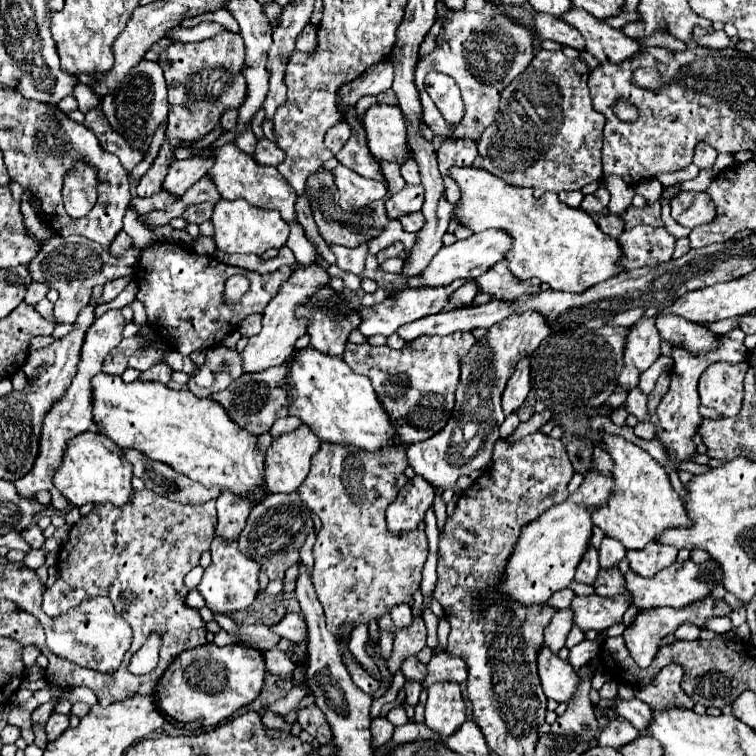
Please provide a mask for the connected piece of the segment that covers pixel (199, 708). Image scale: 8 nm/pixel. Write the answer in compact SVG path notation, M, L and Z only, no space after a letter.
M204 644L196 650L186 650L178 658L174 658L172 666L164 672L160 680L156 702L164 714L184 724L184 728L212 728L242 706L250 704L260 694L264 678L266 660L260 650L240 644L224 648L218 648L216 644Z

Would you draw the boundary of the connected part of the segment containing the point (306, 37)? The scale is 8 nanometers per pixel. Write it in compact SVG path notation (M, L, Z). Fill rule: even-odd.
M306 24L306 28L300 32L296 40L296 48L302 52L310 52L316 48L316 26L314 24Z

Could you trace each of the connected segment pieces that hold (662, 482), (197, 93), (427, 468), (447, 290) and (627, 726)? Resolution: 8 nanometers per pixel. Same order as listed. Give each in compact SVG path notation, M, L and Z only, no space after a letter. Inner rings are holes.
M602 432L600 444L610 452L614 460L612 472L616 478L616 492L608 504L602 508L592 508L592 520L606 536L620 540L628 550L642 550L646 544L652 544L662 532L670 528L692 526L684 502L672 488L664 466L660 466L646 450L620 436Z
M224 32L216 38L194 44L174 42L168 50L160 54L158 64L162 66L168 84L170 114L166 126L166 140L154 164L140 178L140 198L148 198L162 190L164 178L168 174L170 162L174 160L174 150L178 148L178 144L192 144L196 140L202 140L218 126L220 114L224 110L236 108L244 100L244 78L240 78L240 66L244 66L244 42L240 34Z
M514 314L504 322L498 322L488 330L488 334L476 342L462 362L462 376L456 390L456 406L448 424L424 442L408 446L408 462L416 474L424 476L434 488L458 488L458 478L462 474L484 468L492 460L492 450L500 438L498 428L504 422L502 392L506 380L512 374L516 362L526 354L532 354L538 344L550 334L550 326L544 324L540 314Z
M454 280L448 286L438 286L438 288L430 288L430 286L424 286L424 288L402 288L398 294L394 296L388 296L384 302L380 304L374 304L374 306L360 306L360 326L358 330L364 334L364 336L374 336L374 334L382 334L382 336L390 336L394 334L402 324L408 324L412 320L418 320L422 316L430 316L430 314L436 314L442 310L442 306L448 304L448 296L458 288L462 286L468 280Z
M614 718L614 720L610 720L610 724L602 730L602 734L600 734L600 738L598 738L598 744L620 750L622 746L630 744L630 742L636 740L638 736L640 736L640 732L638 732L628 720L624 720L624 718Z

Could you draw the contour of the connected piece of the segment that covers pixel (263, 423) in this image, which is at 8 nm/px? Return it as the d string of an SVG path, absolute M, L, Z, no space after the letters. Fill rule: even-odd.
M286 362L270 370L244 374L238 380L234 380L226 390L214 392L212 400L220 402L228 410L228 416L236 420L236 424L244 426L252 434L264 434L278 418L288 416L288 386L286 386L288 372L290 372L290 366Z

